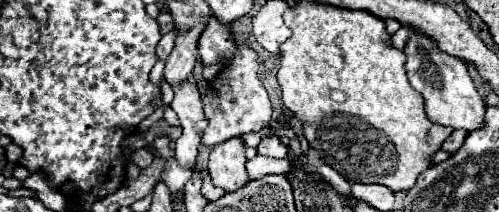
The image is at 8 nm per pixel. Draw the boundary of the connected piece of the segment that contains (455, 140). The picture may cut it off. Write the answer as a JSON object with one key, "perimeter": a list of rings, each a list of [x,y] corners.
{"perimeter":[[[455,130],[445,142],[443,142],[443,150],[445,152],[457,152],[461,146],[463,146],[463,142],[465,142],[465,138],[467,138],[467,132],[465,130]]]}

